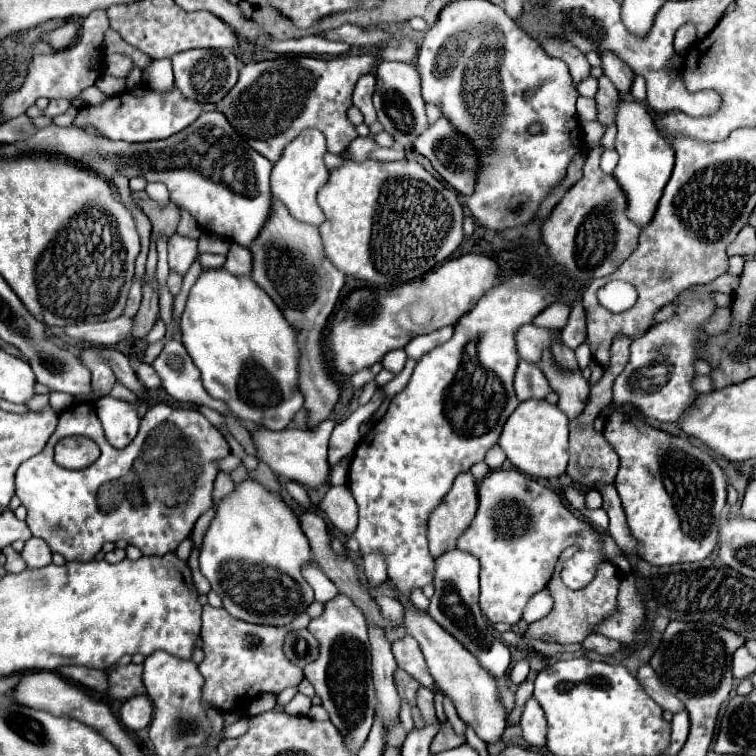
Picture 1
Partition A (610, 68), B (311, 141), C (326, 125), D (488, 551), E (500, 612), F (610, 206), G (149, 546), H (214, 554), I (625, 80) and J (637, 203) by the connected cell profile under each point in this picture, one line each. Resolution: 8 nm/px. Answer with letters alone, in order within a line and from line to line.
A I
B
C
D E
F
G
H
J

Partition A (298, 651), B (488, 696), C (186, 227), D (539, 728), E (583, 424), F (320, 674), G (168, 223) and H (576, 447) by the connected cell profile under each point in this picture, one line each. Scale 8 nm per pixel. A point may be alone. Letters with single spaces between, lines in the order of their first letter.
A
B
C
D
E H
F
G

